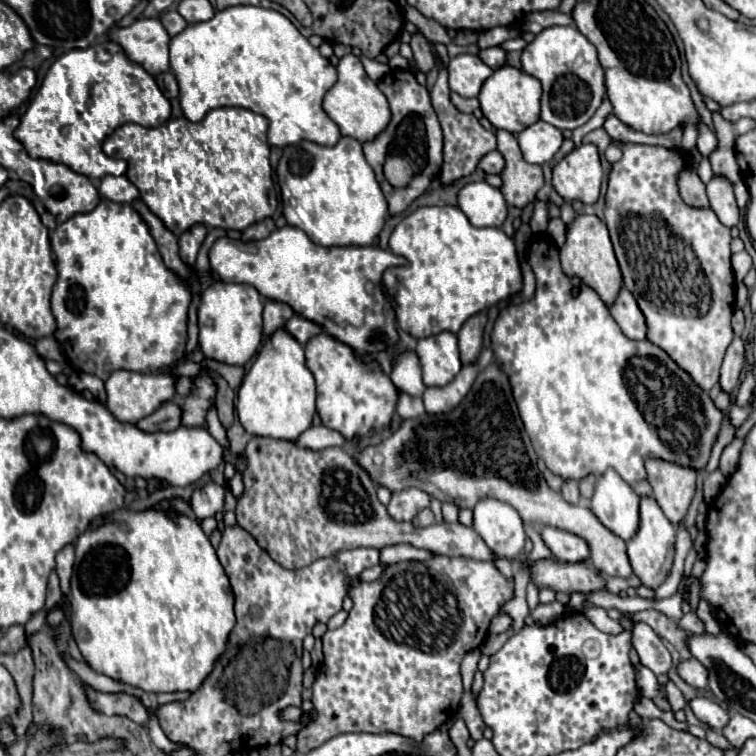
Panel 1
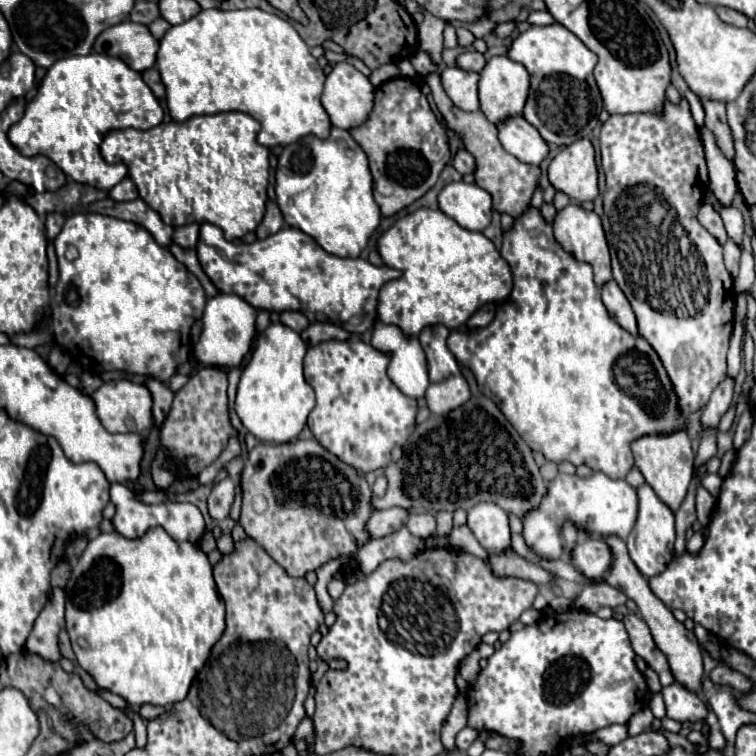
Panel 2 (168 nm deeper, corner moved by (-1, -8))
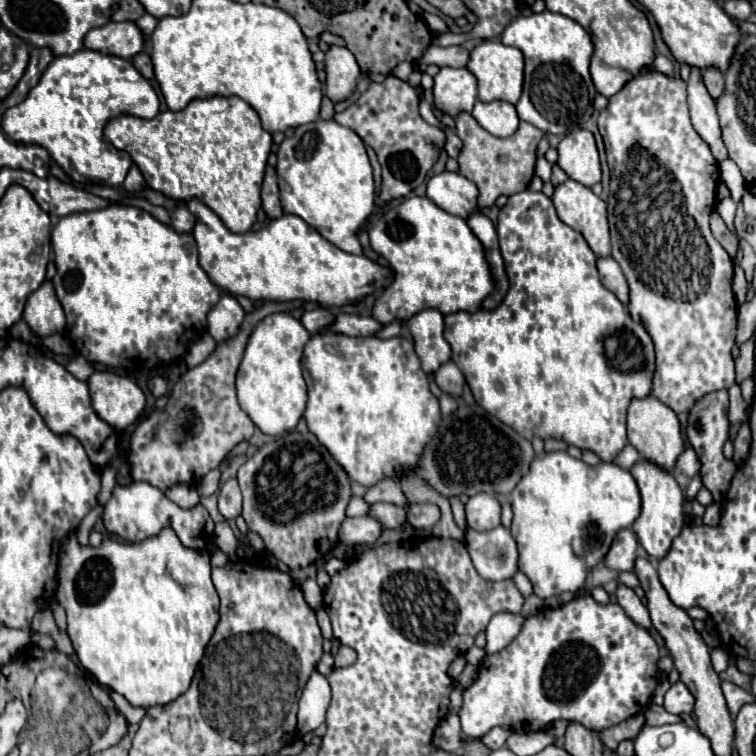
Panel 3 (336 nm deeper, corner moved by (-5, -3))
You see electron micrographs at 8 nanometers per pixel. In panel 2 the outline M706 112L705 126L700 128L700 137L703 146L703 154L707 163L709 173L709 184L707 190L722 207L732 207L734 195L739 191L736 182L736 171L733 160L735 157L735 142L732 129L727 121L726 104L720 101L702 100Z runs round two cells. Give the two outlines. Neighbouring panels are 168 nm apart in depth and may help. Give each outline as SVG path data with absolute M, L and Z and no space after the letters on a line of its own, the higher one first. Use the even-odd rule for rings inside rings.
M702 100L706 112L705 126L712 132L716 146L728 161L735 157L735 142L727 121L726 104L720 101Z
M706 126L700 128L703 154L709 173L707 190L722 207L732 207L734 195L739 191L733 162L728 161L716 146L716 140Z

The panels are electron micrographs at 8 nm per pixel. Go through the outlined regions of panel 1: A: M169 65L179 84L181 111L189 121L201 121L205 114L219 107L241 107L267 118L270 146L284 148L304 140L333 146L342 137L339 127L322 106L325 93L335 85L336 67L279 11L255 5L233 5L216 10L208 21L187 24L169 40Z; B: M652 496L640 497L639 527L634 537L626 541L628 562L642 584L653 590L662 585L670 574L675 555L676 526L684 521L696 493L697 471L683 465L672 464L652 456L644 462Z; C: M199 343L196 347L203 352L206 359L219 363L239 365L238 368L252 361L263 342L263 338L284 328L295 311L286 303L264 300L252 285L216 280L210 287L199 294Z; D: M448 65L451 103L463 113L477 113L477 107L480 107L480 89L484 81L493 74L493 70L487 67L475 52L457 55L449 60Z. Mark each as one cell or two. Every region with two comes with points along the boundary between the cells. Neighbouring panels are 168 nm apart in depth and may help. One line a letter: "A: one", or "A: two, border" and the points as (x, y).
A: one
B: two, border (652, 495), (662, 512), (675, 526)
C: two, border (264, 300), (261, 317), (263, 321), (263, 334), (265, 336)
D: two, border (450, 92), (456, 92), (460, 96), (477, 98)

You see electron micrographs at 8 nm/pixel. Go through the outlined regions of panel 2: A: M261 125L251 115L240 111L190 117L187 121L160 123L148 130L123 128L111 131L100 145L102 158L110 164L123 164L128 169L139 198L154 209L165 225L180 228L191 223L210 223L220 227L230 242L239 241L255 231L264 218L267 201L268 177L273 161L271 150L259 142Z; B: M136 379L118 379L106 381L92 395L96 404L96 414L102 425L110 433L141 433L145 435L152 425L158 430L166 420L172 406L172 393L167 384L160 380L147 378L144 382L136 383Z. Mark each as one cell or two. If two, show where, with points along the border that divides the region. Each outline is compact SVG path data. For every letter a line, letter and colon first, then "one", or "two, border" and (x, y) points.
A: one
B: two, border (144, 382), (151, 393), (150, 415), (153, 424)

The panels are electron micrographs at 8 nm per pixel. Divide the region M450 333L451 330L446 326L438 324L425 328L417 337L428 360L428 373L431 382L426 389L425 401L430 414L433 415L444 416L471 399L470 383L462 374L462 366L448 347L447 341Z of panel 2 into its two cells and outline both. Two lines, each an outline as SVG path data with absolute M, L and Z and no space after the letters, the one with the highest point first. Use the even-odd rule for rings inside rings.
M438 324L425 328L417 337L426 353L429 380L432 383L439 383L461 373L462 366L448 347L450 333L451 330L446 326Z
M461 372L439 383L430 382L425 393L426 406L430 414L444 416L471 399L470 393L470 383Z

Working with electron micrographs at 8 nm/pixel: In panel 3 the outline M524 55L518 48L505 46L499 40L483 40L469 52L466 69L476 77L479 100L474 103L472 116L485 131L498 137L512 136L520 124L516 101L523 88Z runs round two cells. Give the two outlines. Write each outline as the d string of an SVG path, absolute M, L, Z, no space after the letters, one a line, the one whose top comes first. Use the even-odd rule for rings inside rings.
M483 40L469 52L466 69L476 77L477 95L483 102L503 100L516 105L523 88L524 55L518 48L505 46L499 40Z
M477 100L472 109L472 116L485 131L502 138L512 136L521 122L515 105L503 100Z

